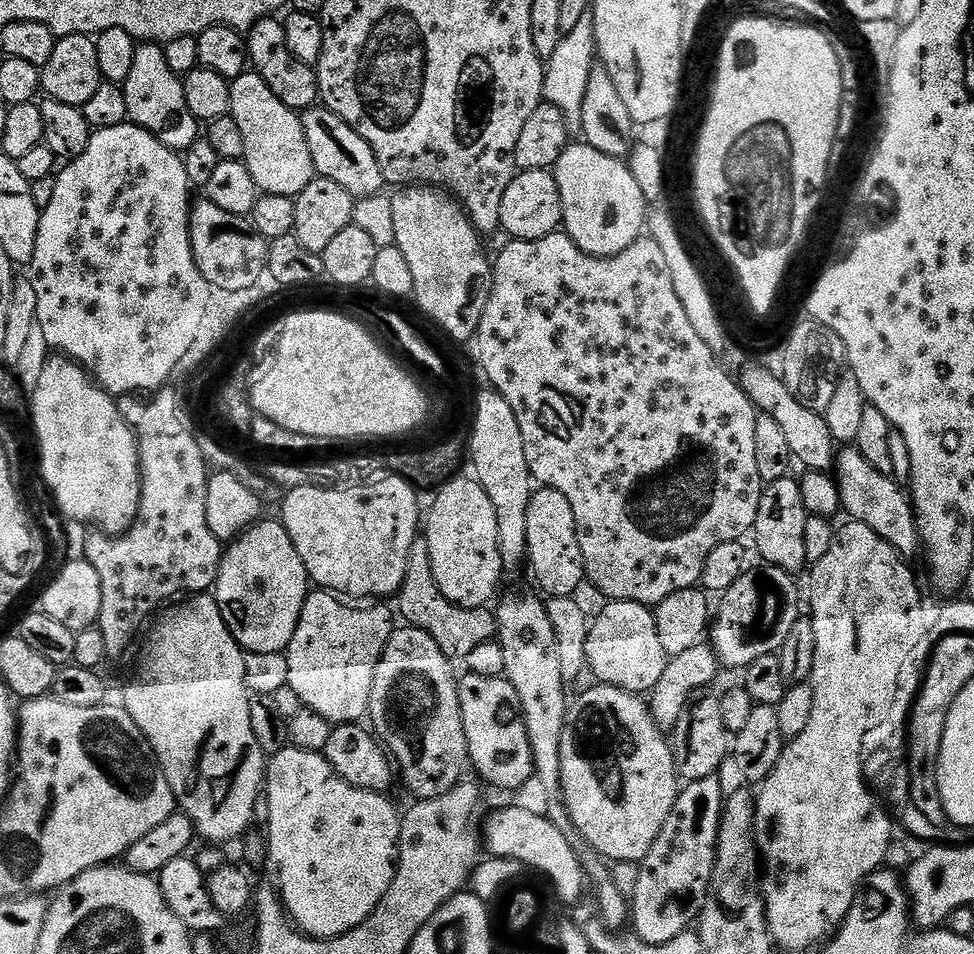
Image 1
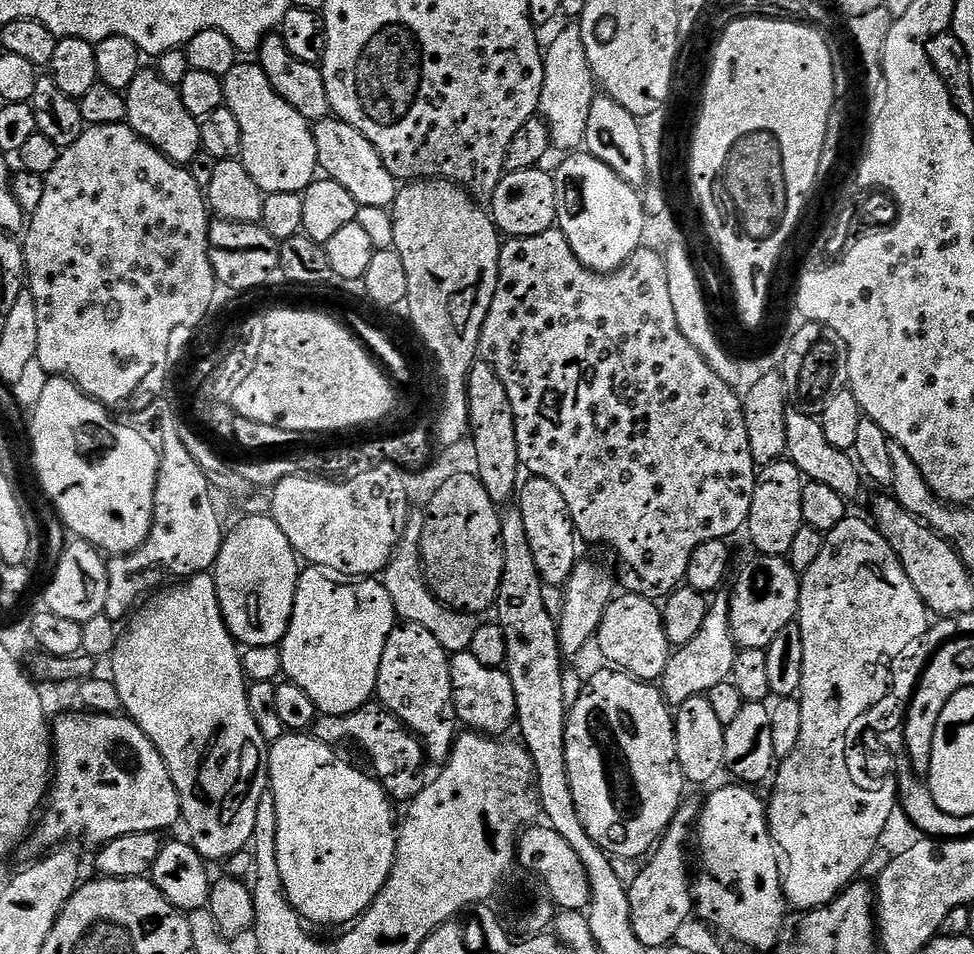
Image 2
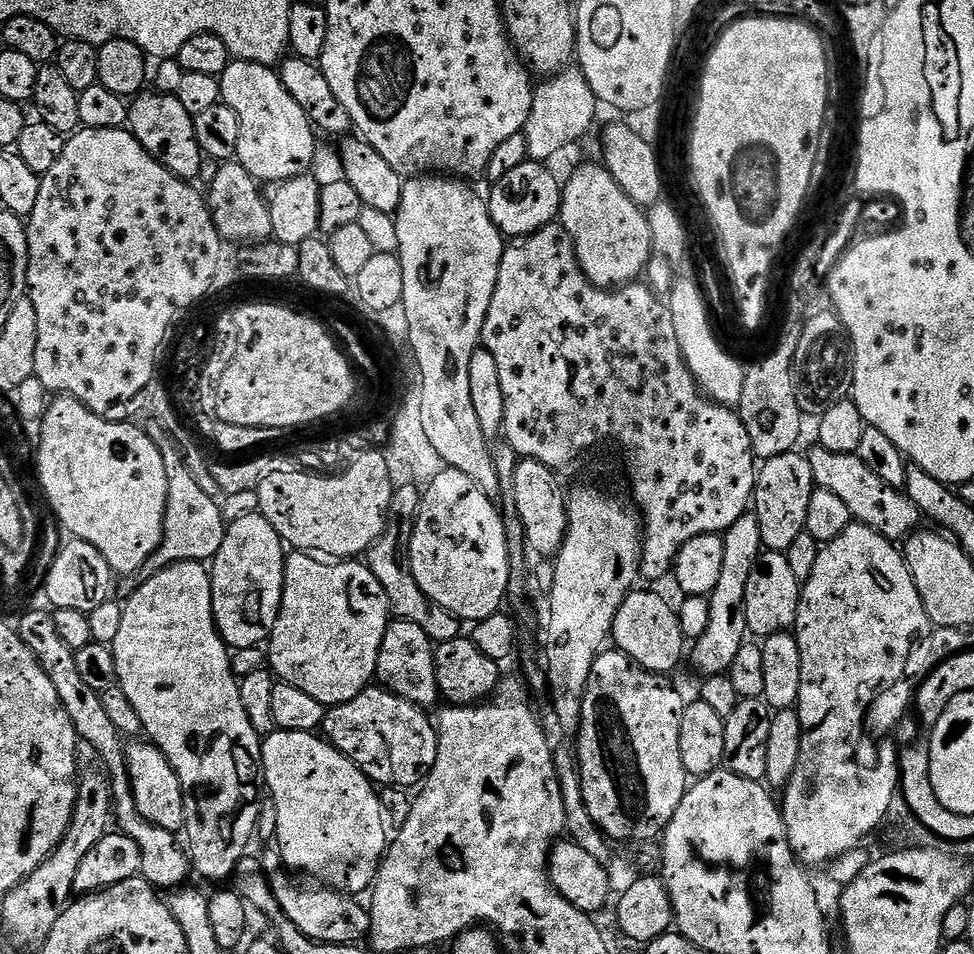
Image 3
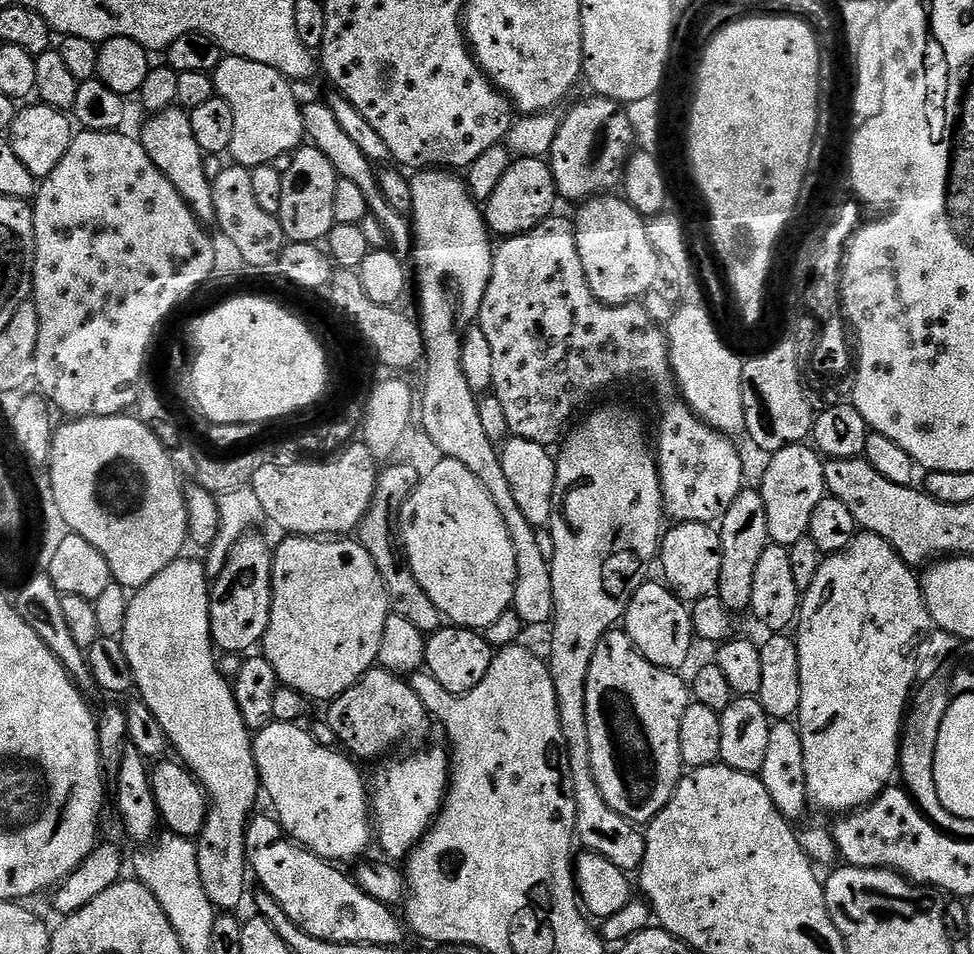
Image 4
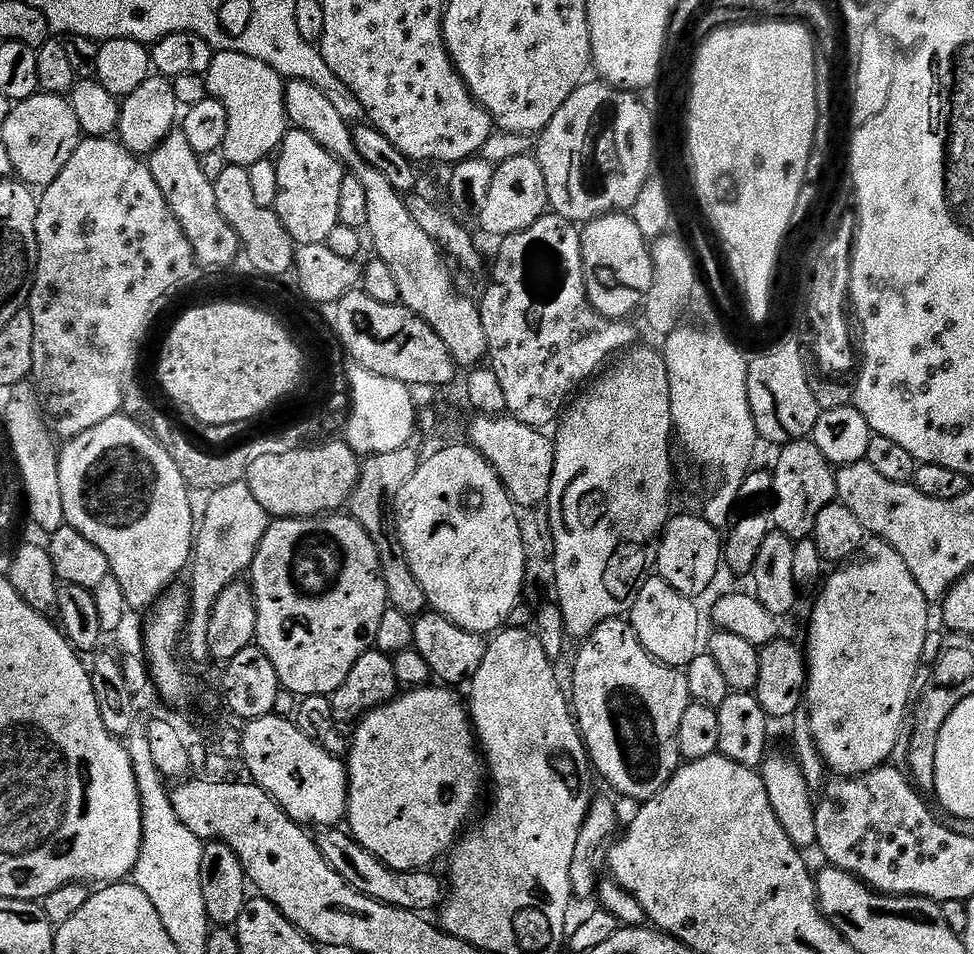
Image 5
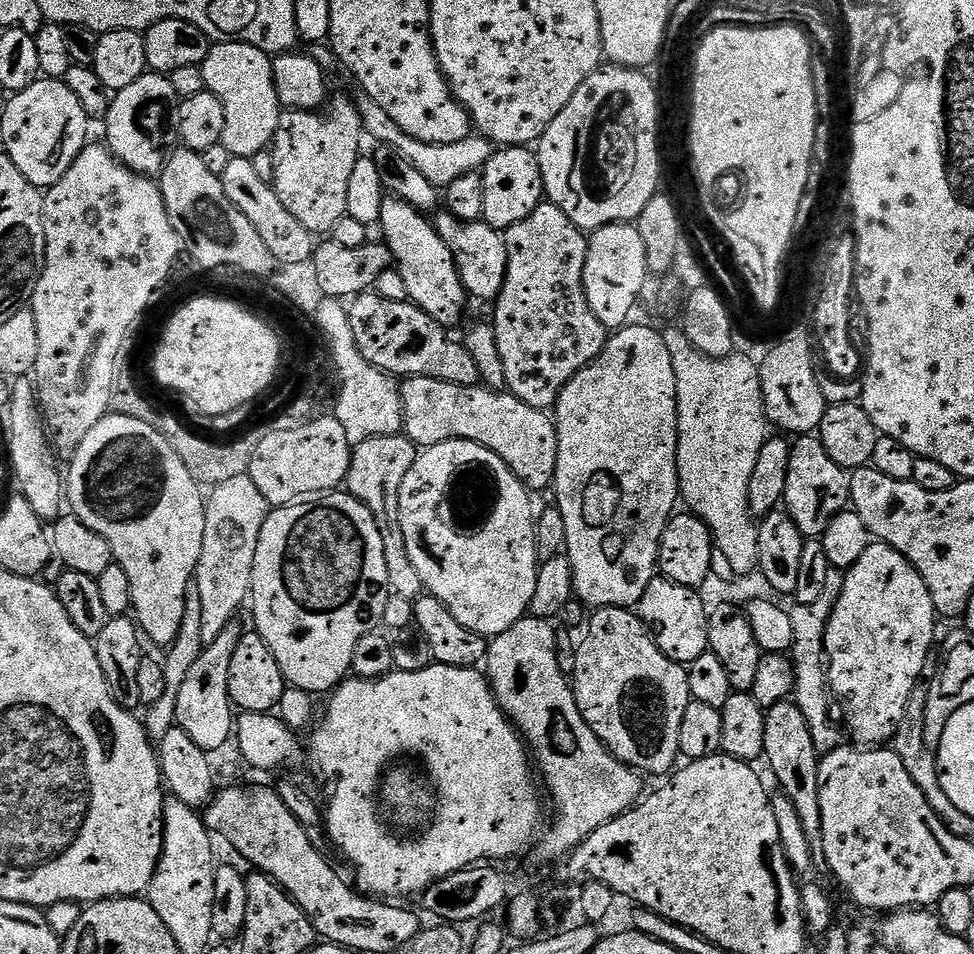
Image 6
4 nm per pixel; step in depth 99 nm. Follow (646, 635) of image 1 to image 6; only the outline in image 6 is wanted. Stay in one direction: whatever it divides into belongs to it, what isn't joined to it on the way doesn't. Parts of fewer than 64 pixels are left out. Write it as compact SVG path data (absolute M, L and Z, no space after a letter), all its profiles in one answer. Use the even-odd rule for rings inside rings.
M657 578L646 586L638 605L640 621L648 627L656 645L675 664L690 665L694 658L709 651L708 646L708 611L705 610L699 591L687 588L673 580Z

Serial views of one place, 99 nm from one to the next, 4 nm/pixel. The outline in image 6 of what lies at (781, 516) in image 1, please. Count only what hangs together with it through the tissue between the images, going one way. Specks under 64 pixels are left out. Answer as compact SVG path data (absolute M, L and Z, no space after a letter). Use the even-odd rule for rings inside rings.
M804 434L797 440L800 441L791 445L782 504L805 538L820 538L832 519L849 507L852 478L849 469L838 466L838 462L826 454L826 446L822 446L819 435Z

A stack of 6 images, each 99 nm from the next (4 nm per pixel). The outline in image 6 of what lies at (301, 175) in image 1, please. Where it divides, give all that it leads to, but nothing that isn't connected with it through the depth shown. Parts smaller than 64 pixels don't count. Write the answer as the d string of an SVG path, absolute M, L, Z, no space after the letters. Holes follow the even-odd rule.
M216 42L213 43L211 50L206 54L204 63L199 67L204 75L205 89L213 92L218 98L218 102L222 102L222 111L226 114L226 126L222 126L220 143L224 144L231 157L259 157L259 152L263 148L265 151L271 145L274 134L278 130L282 111L282 105L274 86L272 56L242 42Z

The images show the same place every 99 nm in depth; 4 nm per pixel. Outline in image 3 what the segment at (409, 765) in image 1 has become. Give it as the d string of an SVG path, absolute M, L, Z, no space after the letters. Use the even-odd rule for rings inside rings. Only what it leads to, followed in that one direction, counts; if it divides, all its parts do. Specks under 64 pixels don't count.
M393 619L386 630L386 638L382 638L382 650L378 654L375 679L383 687L414 702L419 708L431 709L431 704L441 699L434 666L435 657L434 641L428 637L426 630L414 626L414 622Z

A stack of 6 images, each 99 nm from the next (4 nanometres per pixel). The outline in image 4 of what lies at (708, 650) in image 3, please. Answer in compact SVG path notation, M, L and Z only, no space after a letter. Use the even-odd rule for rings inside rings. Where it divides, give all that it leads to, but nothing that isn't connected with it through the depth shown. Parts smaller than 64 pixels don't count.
M748 486L740 492L719 521L718 531L722 538L722 574L718 578L716 592L733 613L747 613L754 598L754 569L770 543L766 506L759 489Z

